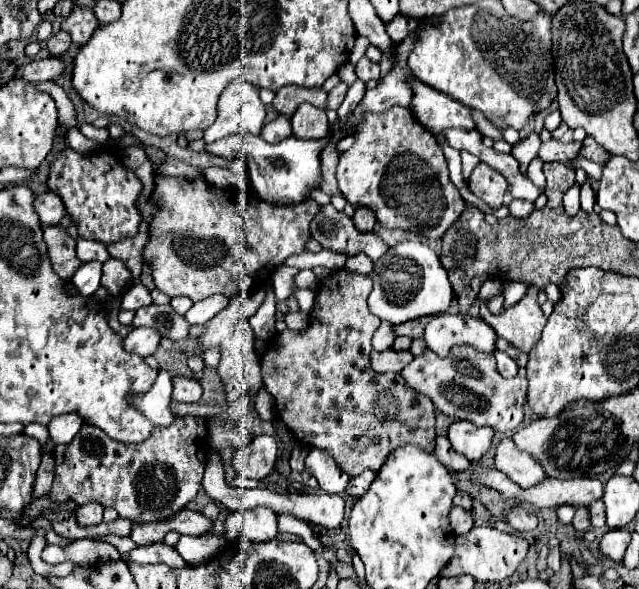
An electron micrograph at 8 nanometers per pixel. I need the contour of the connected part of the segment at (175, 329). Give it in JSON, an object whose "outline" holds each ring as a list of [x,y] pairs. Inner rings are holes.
{"outline":[[[149,305],[135,313],[133,327],[151,327],[161,333],[163,339],[185,339],[189,331],[189,323],[183,319],[183,315],[173,313],[171,305]]]}

